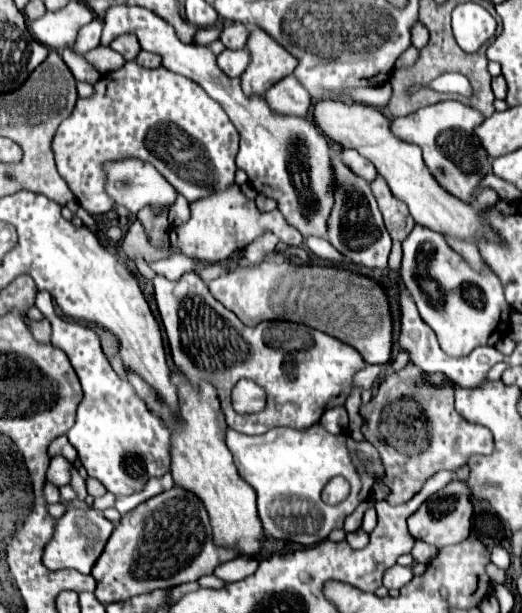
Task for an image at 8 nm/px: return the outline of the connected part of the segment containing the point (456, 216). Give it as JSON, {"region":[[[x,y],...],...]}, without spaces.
{"region":[[[322,100],[314,106],[314,120],[318,128],[336,144],[342,148],[354,148],[364,158],[368,158],[378,174],[382,174],[390,186],[390,192],[408,206],[412,218],[416,224],[422,224],[430,230],[442,232],[442,234],[454,234],[462,240],[474,240],[480,236],[494,238],[494,234],[484,228],[478,220],[478,210],[474,206],[466,206],[464,202],[458,202],[458,198],[446,194],[434,182],[432,174],[426,170],[426,164],[422,160],[422,152],[418,146],[408,144],[392,134],[388,118],[374,110],[372,106],[362,106],[356,102],[340,102],[340,100]]]}

